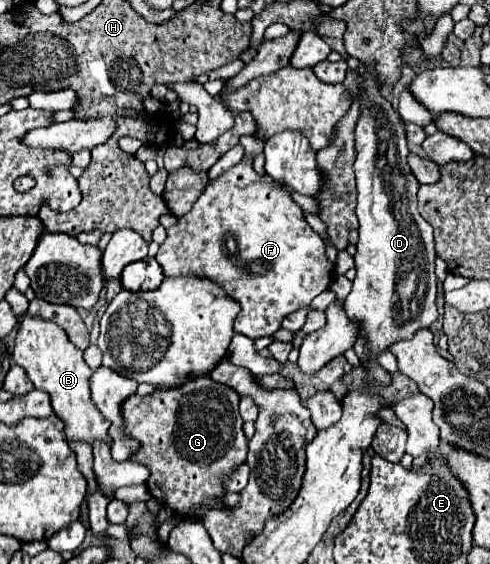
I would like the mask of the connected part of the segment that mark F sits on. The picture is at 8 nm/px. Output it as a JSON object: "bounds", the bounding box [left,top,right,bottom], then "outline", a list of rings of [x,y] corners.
{"bounds":[155,156,333,340],"outline":[[[243,156],[237,166],[231,166],[215,180],[209,180],[203,194],[195,200],[195,206],[185,216],[179,216],[175,226],[167,228],[167,238],[159,246],[155,258],[163,266],[165,276],[201,276],[221,286],[241,304],[235,332],[251,340],[275,334],[285,316],[309,306],[311,300],[325,292],[333,280],[333,264],[325,254],[323,240],[305,222],[305,216],[293,202],[287,186],[267,174],[259,176],[253,170],[251,156]]]}

